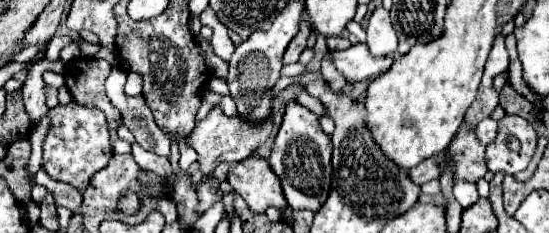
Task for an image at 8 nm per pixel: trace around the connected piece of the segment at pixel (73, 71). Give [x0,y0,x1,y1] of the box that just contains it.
[63,57,132,154]

